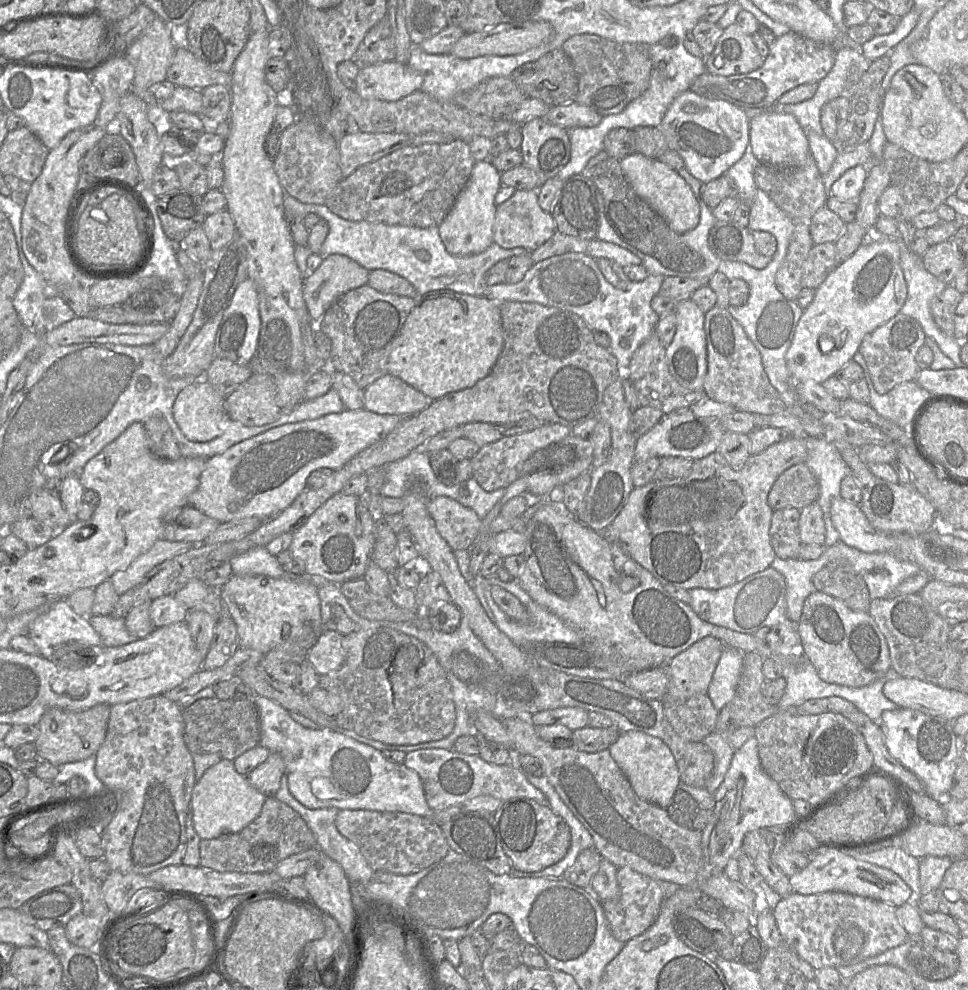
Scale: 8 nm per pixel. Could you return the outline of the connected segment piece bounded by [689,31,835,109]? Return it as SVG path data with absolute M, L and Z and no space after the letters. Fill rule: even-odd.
M790 31L777 38L761 68L740 75L720 76L705 71L690 86L696 94L714 100L724 100L742 109L770 109L791 89L806 83L818 83L832 69L835 50Z

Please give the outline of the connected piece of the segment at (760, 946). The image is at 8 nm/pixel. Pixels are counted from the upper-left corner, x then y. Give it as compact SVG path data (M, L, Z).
M754 922L745 932L734 936L733 947L736 953L736 961L752 971L759 971L768 948Z

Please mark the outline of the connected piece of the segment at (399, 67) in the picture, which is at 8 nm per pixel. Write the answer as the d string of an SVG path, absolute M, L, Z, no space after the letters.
M396 60L361 66L355 91L365 99L399 100L421 88L423 75Z

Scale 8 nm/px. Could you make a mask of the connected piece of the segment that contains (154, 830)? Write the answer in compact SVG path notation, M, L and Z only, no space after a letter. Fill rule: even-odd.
M156 695L145 699L137 699L127 703L112 705L106 737L96 753L95 772L100 781L105 785L111 809L110 823L106 826L101 836L103 840L104 859L110 870L147 876L151 872L163 867L182 864L187 843L186 820L190 809L192 790L196 783L196 777L192 753L188 750L184 739L184 721L182 709L179 704L169 700L164 695Z

